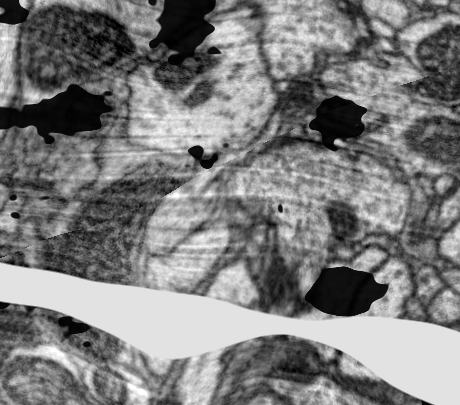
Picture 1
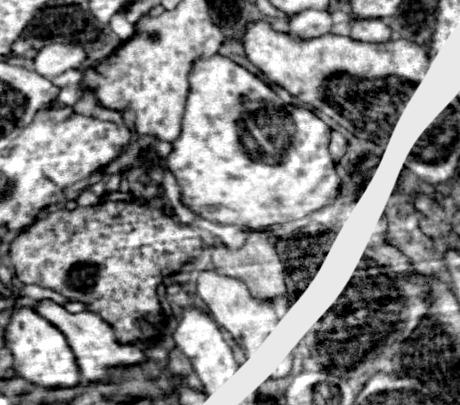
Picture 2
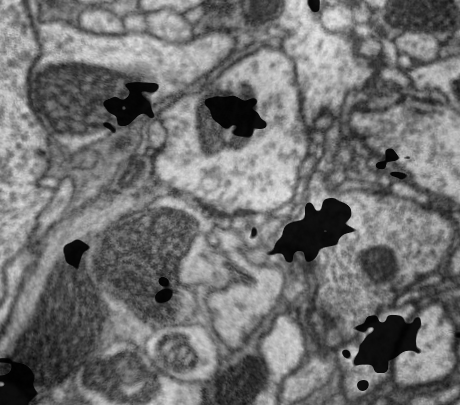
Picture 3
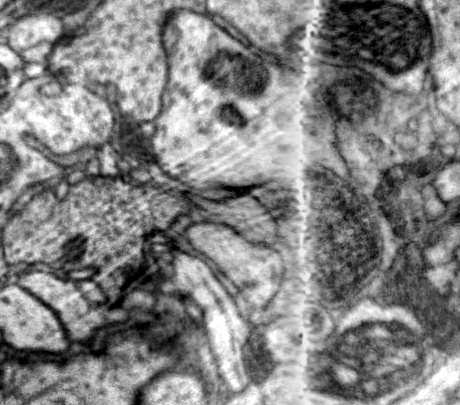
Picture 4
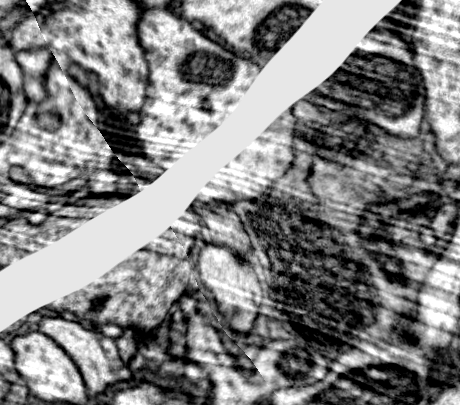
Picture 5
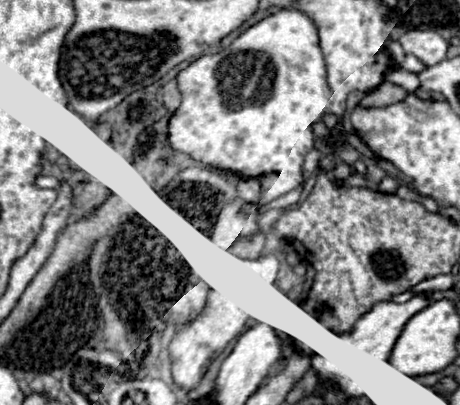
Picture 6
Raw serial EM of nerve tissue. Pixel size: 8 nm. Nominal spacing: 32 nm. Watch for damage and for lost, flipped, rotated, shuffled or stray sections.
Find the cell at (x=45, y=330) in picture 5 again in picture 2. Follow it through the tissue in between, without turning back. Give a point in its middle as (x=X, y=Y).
(x=97, y=348)

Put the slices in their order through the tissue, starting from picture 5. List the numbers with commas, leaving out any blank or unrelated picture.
5, 4, 1, 2, 6, 3

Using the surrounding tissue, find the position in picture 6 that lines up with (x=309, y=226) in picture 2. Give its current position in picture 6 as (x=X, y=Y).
(x=196, y=172)

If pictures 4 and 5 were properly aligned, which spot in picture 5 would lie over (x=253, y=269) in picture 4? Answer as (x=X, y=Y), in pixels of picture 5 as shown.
(x=239, y=300)

